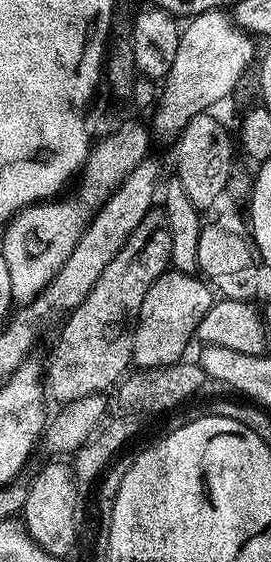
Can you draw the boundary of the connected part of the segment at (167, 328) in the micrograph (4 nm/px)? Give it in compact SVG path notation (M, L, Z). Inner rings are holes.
M167 271L148 287L144 303L138 312L138 323L134 326L134 359L138 369L151 369L176 365L187 356L190 340L195 340L200 319L208 315L214 305L216 293L201 276L192 273Z

